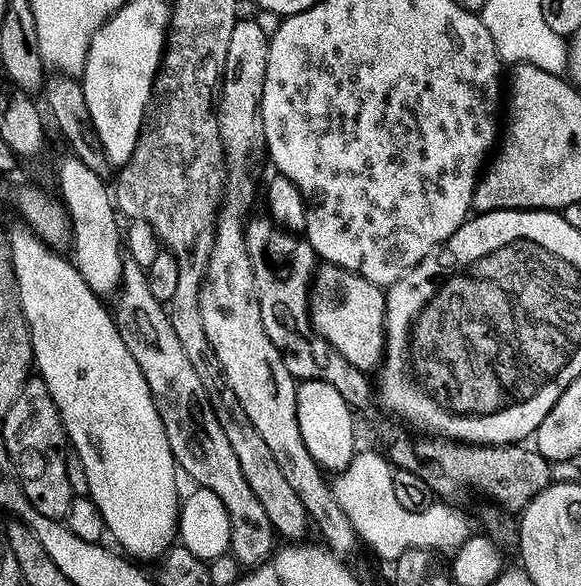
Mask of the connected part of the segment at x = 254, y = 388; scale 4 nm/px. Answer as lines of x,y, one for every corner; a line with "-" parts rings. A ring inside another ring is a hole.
241,17
234,24
234,32
230,36
230,48
226,51
226,68
224,82
220,86
220,100
218,113
220,115
220,135
224,145
224,164
226,167
226,181
224,184
224,201
220,208
220,217
216,219
216,239
212,255
208,261
208,270
204,273
204,284
200,288
200,311
202,324
206,327
206,336
218,356
220,366
224,370
224,381
232,395
246,408
246,416
250,416
250,424
258,428
258,436
266,440
266,448
274,452
274,460
282,468
290,488
298,492
298,498
308,512
313,527
320,529
323,545
335,550
341,556
358,545
358,537
350,517
339,507
338,501
332,495
329,479
325,471
310,454
299,432
298,412
296,411
296,389
298,379
286,372
286,364
282,364
282,356
274,344
270,344
270,336
266,336
266,328
262,328
262,316
258,308
258,296
254,284
254,268
246,248
244,228
249,217
248,209
252,206
252,194
256,188
252,179
252,161
256,153
261,153
264,146
264,129
260,115
260,101
262,100
262,84
266,80
266,60
268,59
269,31
263,30
252,18

